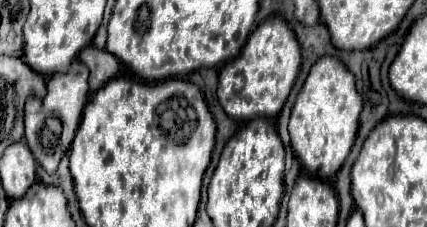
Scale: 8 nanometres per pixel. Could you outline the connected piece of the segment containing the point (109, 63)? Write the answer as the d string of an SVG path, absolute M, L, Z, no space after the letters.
M94 44L86 46L80 54L78 60L84 62L90 70L90 90L96 92L98 88L102 88L102 84L106 84L110 78L116 76L120 62L118 58L114 58L110 52L96 48Z

